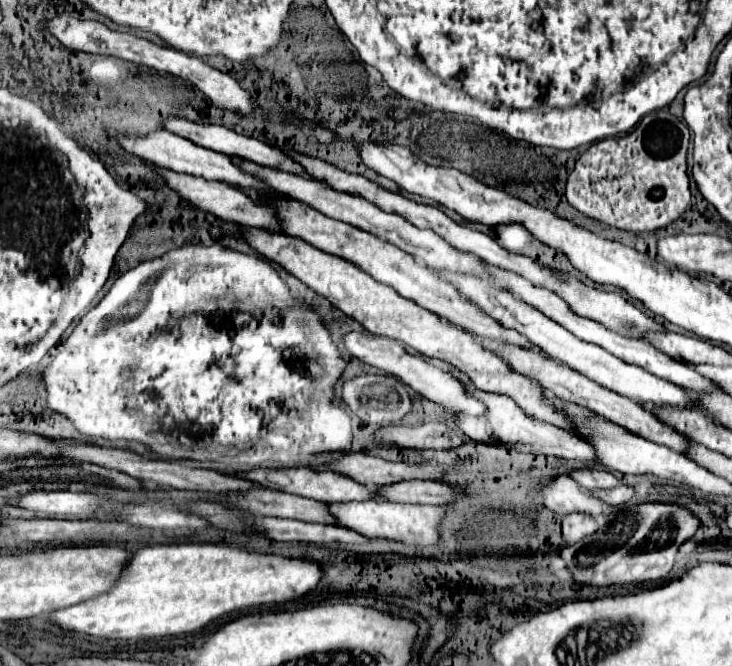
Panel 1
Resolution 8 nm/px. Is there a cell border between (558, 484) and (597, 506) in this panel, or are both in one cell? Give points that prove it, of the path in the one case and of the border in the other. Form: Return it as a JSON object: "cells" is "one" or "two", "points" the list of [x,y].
{"cells":"one","points":[[578,499]]}

